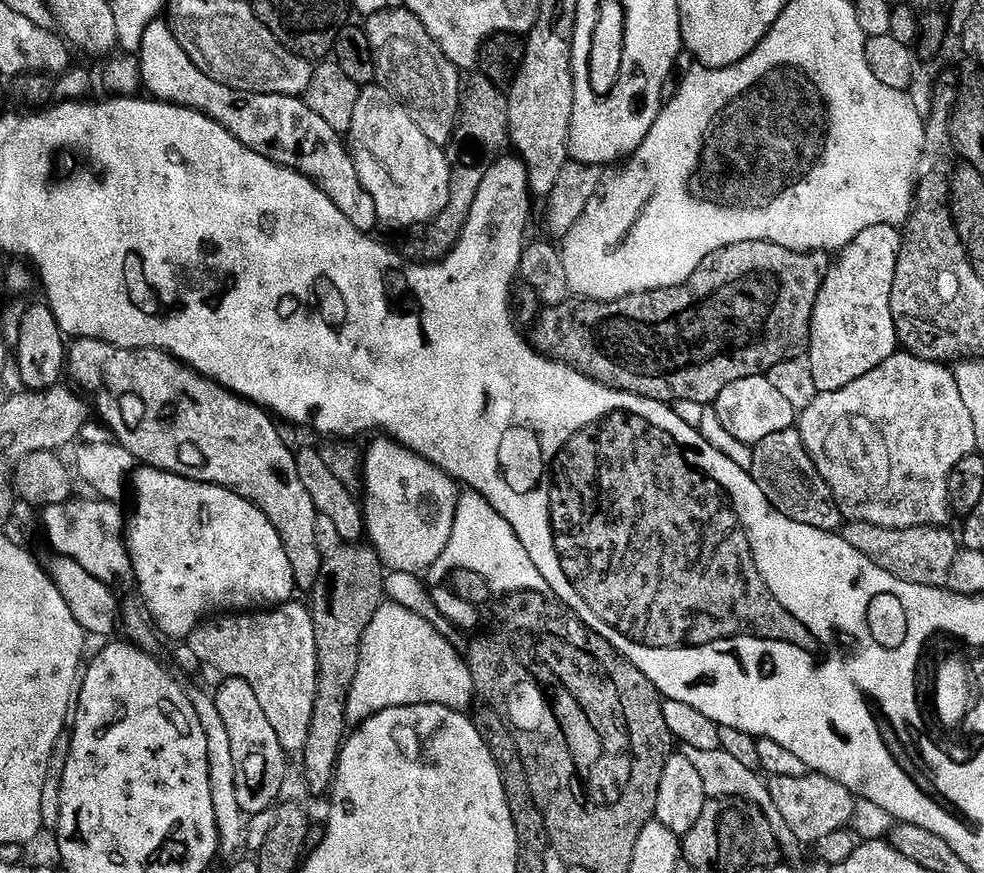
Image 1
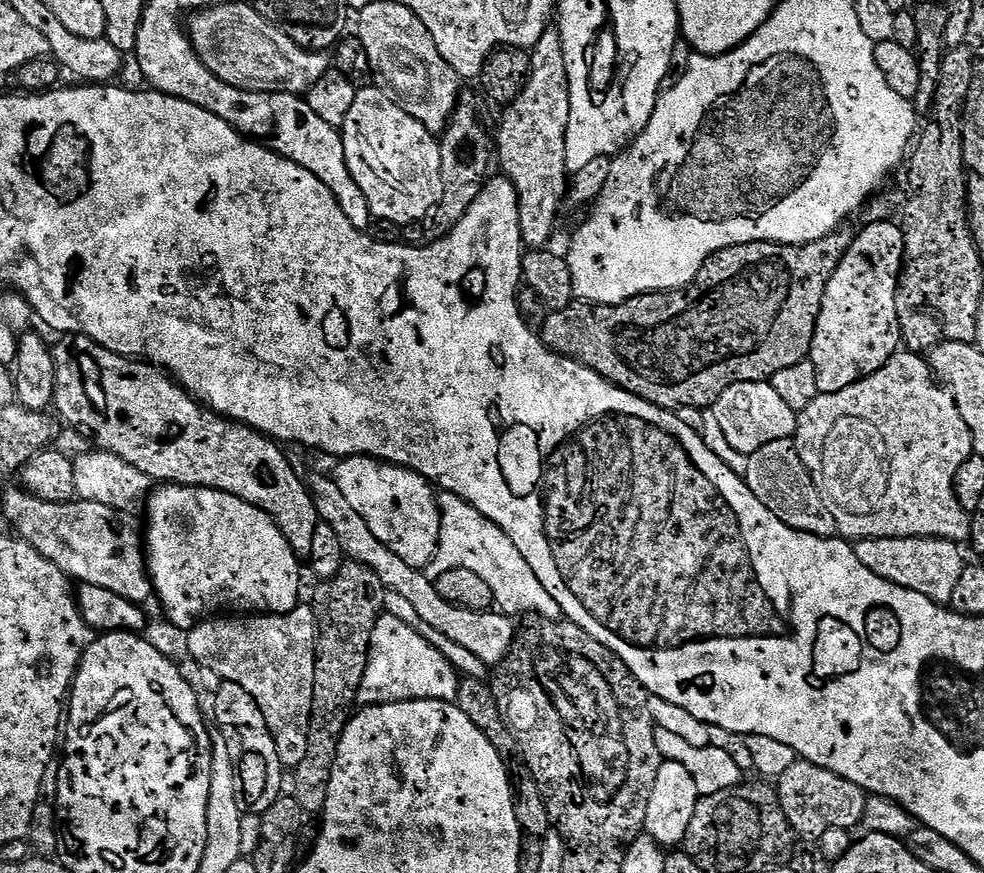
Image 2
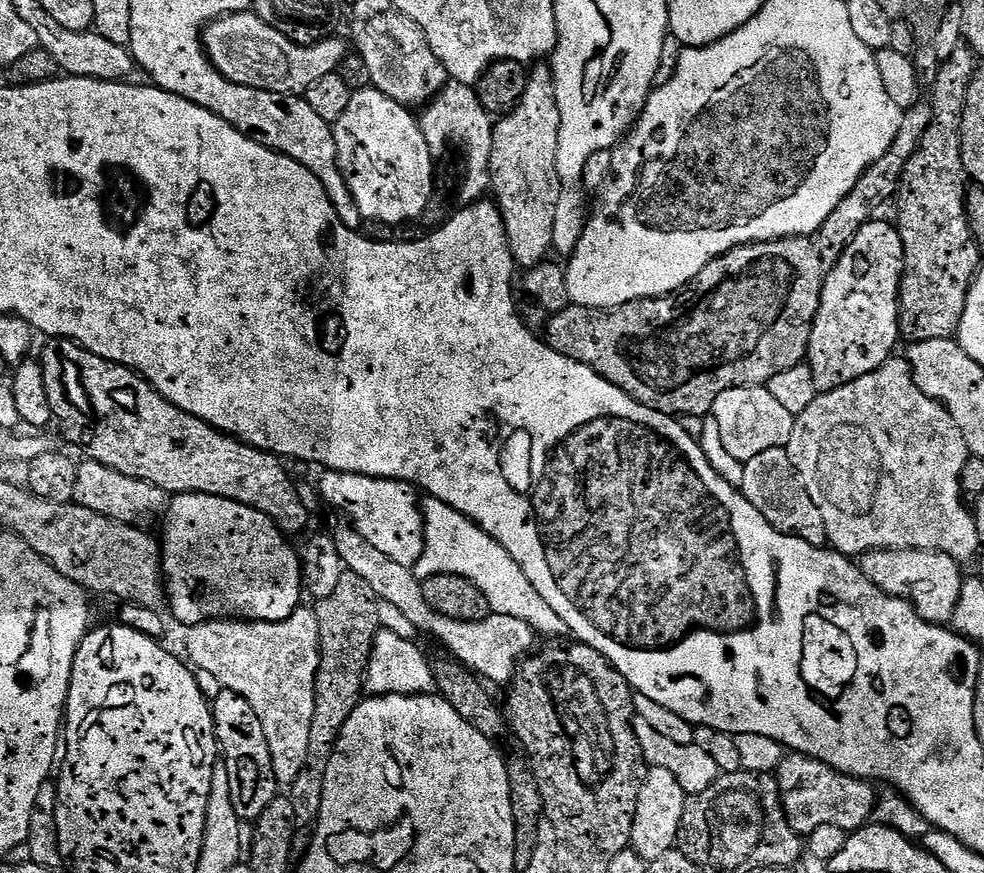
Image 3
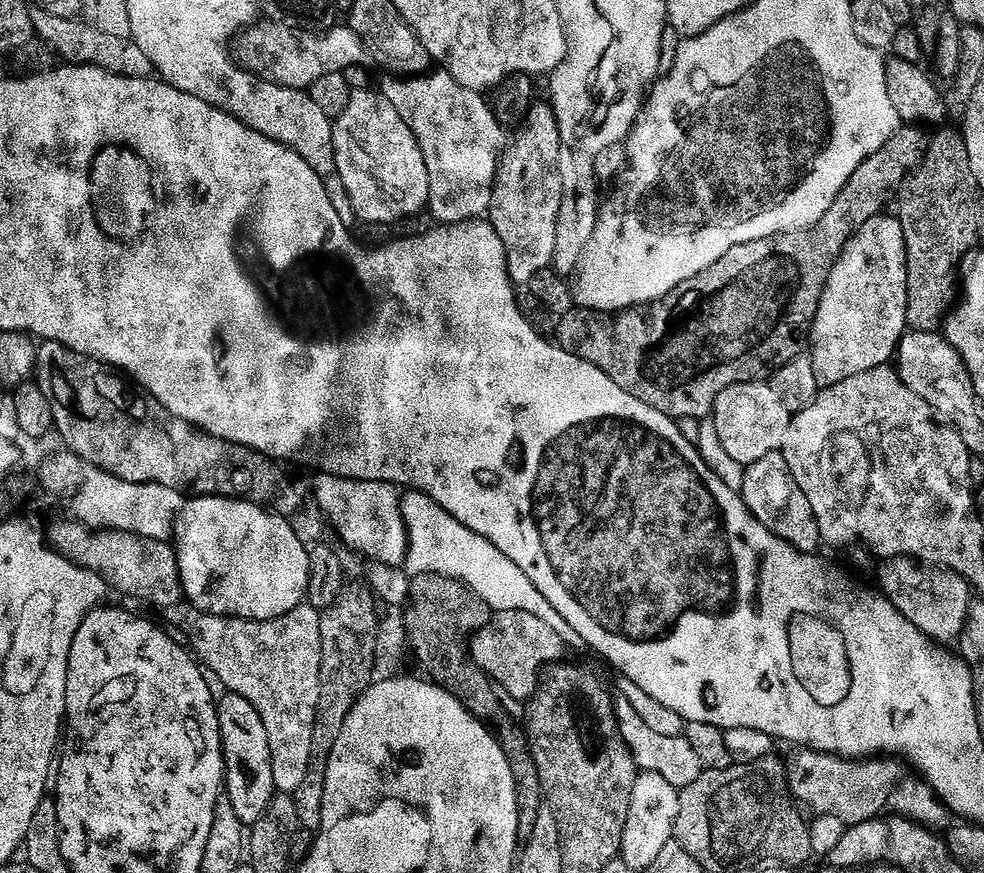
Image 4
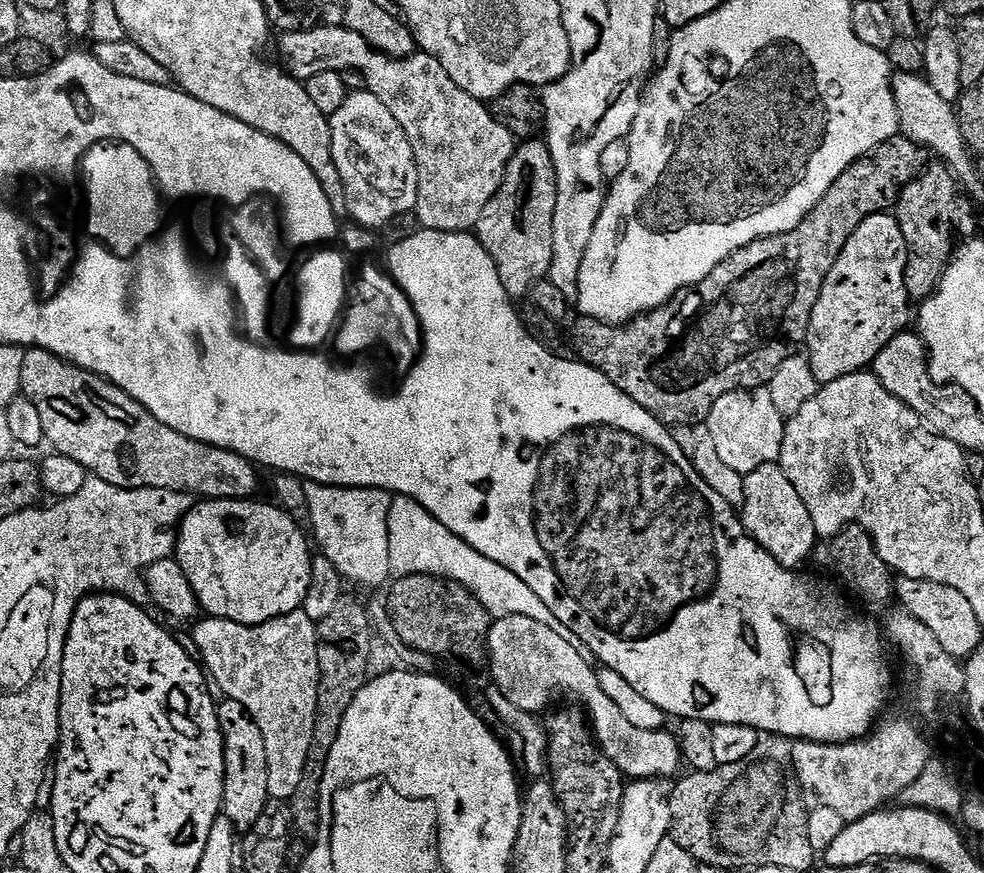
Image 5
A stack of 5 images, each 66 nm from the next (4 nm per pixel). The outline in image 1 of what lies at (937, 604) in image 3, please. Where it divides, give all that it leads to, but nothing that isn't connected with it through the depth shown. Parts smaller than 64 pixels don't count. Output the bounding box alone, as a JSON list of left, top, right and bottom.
[842,522,958,588]

